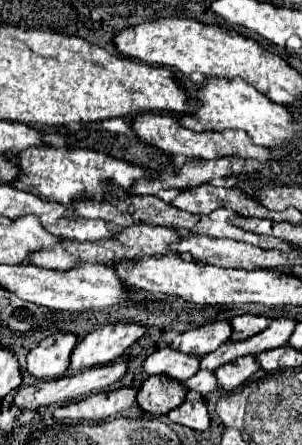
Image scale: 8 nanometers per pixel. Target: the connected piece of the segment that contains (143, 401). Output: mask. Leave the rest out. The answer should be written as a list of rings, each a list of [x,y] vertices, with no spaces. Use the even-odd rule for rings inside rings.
[[[156,375],[156,377],[148,377],[138,395],[136,395],[136,401],[140,405],[142,411],[154,415],[154,417],[160,417],[160,415],[166,415],[168,411],[172,411],[174,407],[178,407],[184,397],[186,397],[186,391],[182,387],[182,383],[166,377],[166,375]]]

